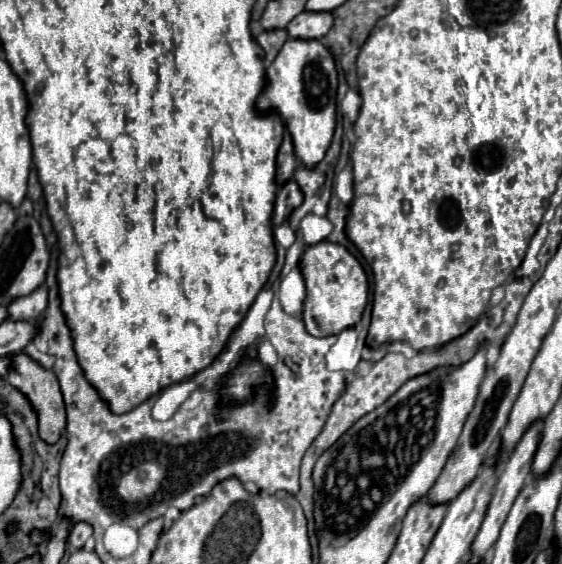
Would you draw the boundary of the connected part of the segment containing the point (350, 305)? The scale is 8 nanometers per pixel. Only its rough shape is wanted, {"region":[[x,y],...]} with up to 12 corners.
{"region":[[336,242],[306,248],[302,320],[312,336],[360,322],[368,280]]}

